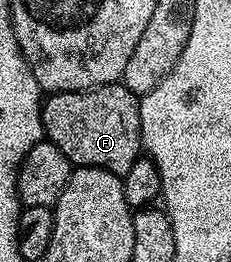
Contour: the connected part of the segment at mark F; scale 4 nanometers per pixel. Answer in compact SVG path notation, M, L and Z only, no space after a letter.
M122 83L99 85L97 89L86 89L83 93L53 93L45 96L40 106L40 118L44 124L45 138L52 141L73 166L102 167L111 173L123 175L130 171L130 167L134 167L137 157L141 156L140 102L137 94L131 93Z

